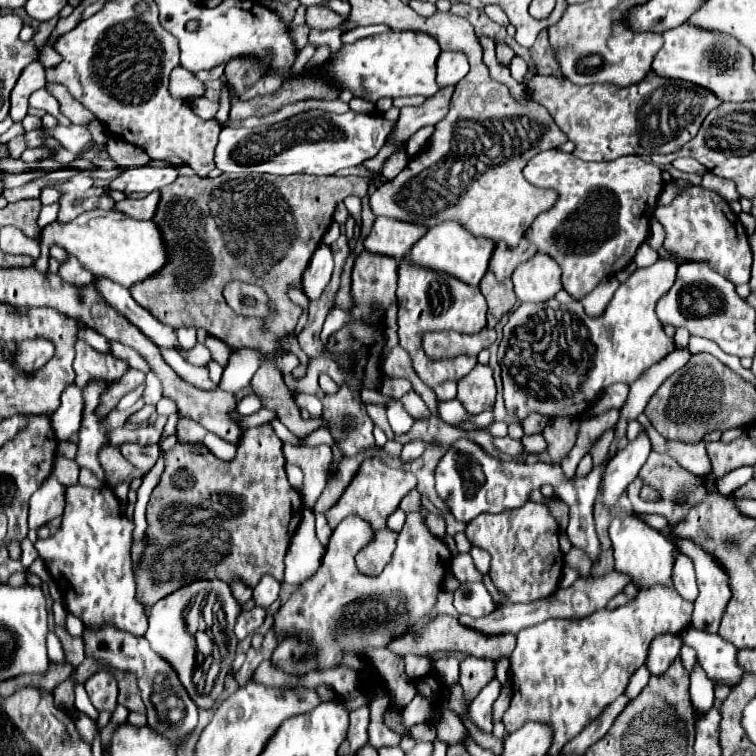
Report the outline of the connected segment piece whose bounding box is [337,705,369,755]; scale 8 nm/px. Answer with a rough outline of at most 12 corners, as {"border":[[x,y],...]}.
{"border":[[363,705],[349,715],[347,739],[339,755],[357,753],[367,745],[369,707]]}

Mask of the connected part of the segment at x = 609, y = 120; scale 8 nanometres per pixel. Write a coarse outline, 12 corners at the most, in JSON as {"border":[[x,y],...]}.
{"border":[[653,71],[629,87],[533,77],[585,161],[679,151],[721,105]]}

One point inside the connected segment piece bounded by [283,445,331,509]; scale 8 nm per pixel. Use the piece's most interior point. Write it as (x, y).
(314, 461)

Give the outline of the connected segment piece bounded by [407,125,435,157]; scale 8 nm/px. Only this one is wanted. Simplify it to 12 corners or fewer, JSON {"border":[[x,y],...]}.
{"border":[[433,125],[423,127],[407,141],[409,157],[425,147],[433,135]]}

